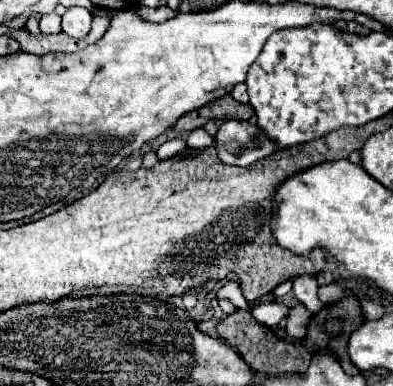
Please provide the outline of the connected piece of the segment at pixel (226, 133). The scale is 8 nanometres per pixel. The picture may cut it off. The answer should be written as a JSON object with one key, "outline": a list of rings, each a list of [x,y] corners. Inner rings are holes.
{"outline":[[[227,120],[217,130],[215,146],[223,164],[249,166],[277,150],[275,144],[265,138],[267,136],[263,136],[263,132],[251,122]]]}

